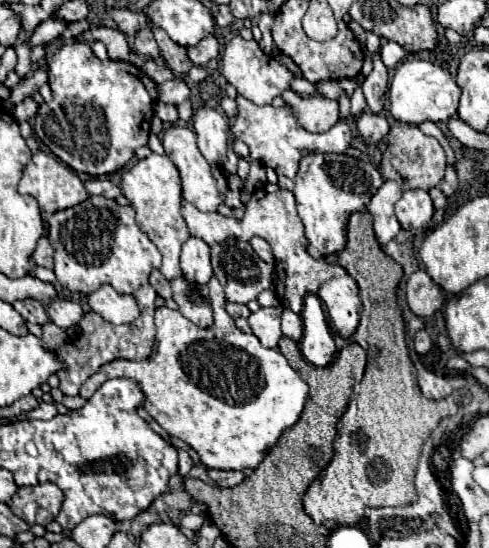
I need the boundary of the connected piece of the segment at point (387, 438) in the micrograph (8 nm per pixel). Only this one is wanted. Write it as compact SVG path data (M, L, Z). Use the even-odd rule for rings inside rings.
M355 212L349 218L347 246L337 256L337 262L359 284L363 305L361 316L369 316L369 338L365 348L367 368L359 392L355 394L357 412L345 412L341 416L333 442L335 454L303 496L305 512L317 526L325 526L327 530L333 530L335 526L355 526L367 506L413 504L417 500L413 478L423 442L434 430L434 445L439 445L443 436L460 426L464 419L453 394L441 400L421 396L415 382L417 370L405 344L405 322L397 306L397 284L403 276L403 268L381 250L369 212Z

